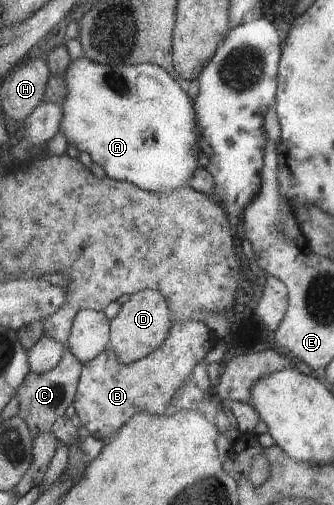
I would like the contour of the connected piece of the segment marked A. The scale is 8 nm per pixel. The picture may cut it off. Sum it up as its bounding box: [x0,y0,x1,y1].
[60,57,205,192]

